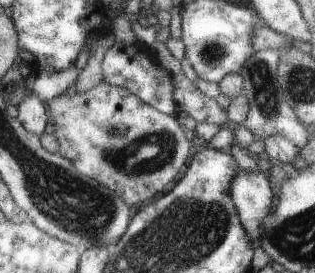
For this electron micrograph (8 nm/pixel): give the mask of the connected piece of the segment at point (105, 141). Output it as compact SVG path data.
M100 82L83 93L63 91L46 101L45 107L48 121L54 127L52 135L58 144L56 153L67 159L77 173L93 179L100 187L107 187L129 207L151 199L155 193L161 193L163 187L177 175L189 155L190 142L185 138L175 116L156 111L124 88Z

